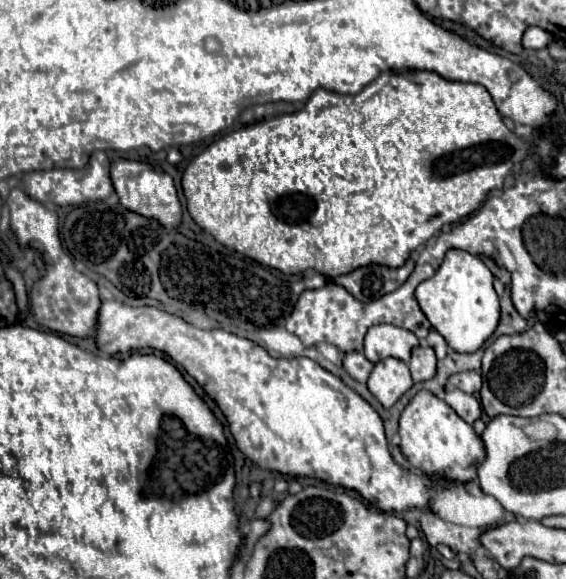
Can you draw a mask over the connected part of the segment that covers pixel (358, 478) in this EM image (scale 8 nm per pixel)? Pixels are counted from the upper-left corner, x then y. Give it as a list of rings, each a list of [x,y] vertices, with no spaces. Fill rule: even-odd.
[[[106,281],[102,282],[99,288],[102,300],[116,300],[101,301],[101,309],[97,313],[95,343],[99,351],[107,355],[115,355],[115,353],[127,353],[137,347],[139,349],[151,347],[151,349],[159,349],[167,353],[173,361],[183,365],[185,371],[197,379],[199,385],[205,385],[205,391],[217,401],[217,405],[229,419],[231,433],[235,437],[237,447],[259,467],[277,471],[283,475],[293,475],[293,477],[319,477],[327,483],[355,489],[371,505],[379,507],[381,511],[395,511],[395,513],[401,513],[407,509],[427,511],[431,509],[429,489],[451,485],[449,481],[437,475],[417,475],[413,471],[403,469],[399,463],[395,463],[395,459],[389,453],[383,423],[377,411],[369,407],[369,403],[365,403],[365,399],[361,399],[353,389],[349,389],[339,377],[323,369],[313,359],[307,359],[307,357],[273,359],[257,343],[234,333],[227,333],[223,328],[215,326],[203,311],[199,311],[201,307],[195,307],[195,305],[191,305],[195,311],[187,313],[186,303],[165,305],[157,299],[141,297],[144,298],[145,305],[159,309],[129,307],[125,303],[119,303],[122,292],[111,291],[111,286],[112,284]]]

